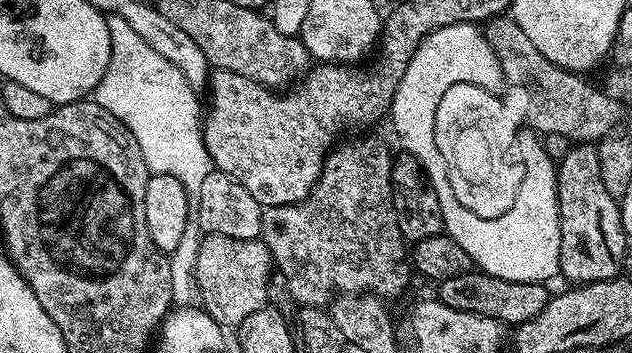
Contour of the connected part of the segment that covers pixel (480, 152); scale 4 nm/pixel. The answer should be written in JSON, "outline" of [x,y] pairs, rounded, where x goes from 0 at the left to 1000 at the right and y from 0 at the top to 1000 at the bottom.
{"outline":[[[752,65],[714,68],[680,93],[652,156],[617,309],[638,428],[655,436],[671,473],[693,550],[703,657],[744,720],[758,768],[807,799],[872,796],[872,782],[886,782],[880,533],[835,533],[835,555],[823,555],[823,601],[807,595],[820,567],[826,476],[831,487],[880,487],[878,456],[862,431],[853,382],[829,357],[813,399],[820,433],[807,433],[805,456],[785,476],[783,425],[745,385],[745,348],[701,306],[706,255],[726,235],[750,244],[755,263],[785,266],[799,246],[778,122]]]}

